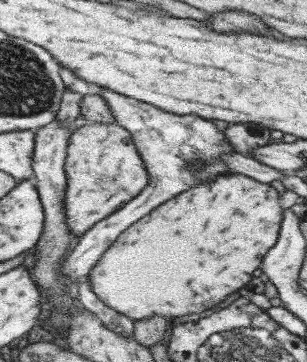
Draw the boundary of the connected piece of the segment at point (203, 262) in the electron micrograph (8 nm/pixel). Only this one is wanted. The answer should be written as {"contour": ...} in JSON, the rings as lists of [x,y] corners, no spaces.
{"contour":[[[227,172],[227,174],[219,174],[217,178],[211,178],[209,182],[195,182],[195,186],[191,190],[185,190],[179,198],[171,198],[171,202],[165,202],[163,206],[159,206],[159,210],[151,210],[151,214],[147,218],[139,218],[139,222],[135,222],[135,226],[131,226],[131,230],[127,230],[127,234],[119,237],[117,241],[111,245],[111,248],[103,254],[99,264],[91,270],[91,274],[87,278],[93,286],[93,292],[113,310],[129,316],[132,322],[135,320],[143,320],[143,318],[153,318],[155,316],[165,316],[168,320],[173,318],[189,317],[215,304],[219,304],[224,298],[227,298],[231,292],[235,292],[243,288],[251,280],[255,273],[258,273],[257,266],[260,266],[261,256],[275,244],[279,232],[280,222],[282,219],[282,209],[279,207],[280,189],[277,185],[261,184],[253,178],[237,174],[235,172]]]}

